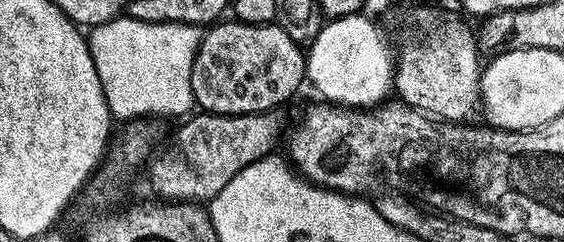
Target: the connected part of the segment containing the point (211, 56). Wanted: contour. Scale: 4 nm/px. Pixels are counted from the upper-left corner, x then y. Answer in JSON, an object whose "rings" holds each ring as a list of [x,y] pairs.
{"rings":[[[218,22],[201,36],[201,44],[193,59],[191,69],[191,93],[193,102],[202,112],[210,115],[258,115],[261,111],[273,111],[285,103],[307,79],[307,55],[302,44],[297,43],[276,22],[263,25]]]}

